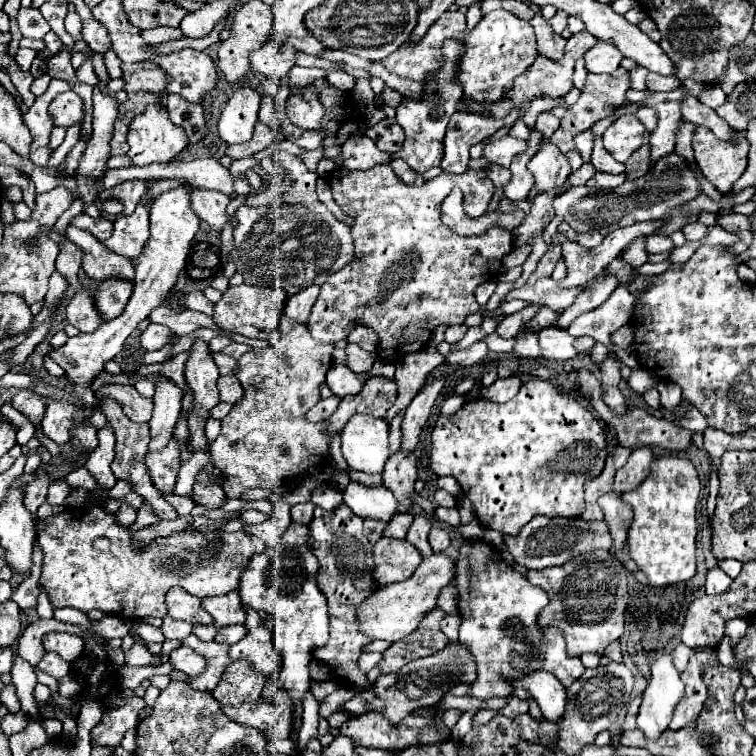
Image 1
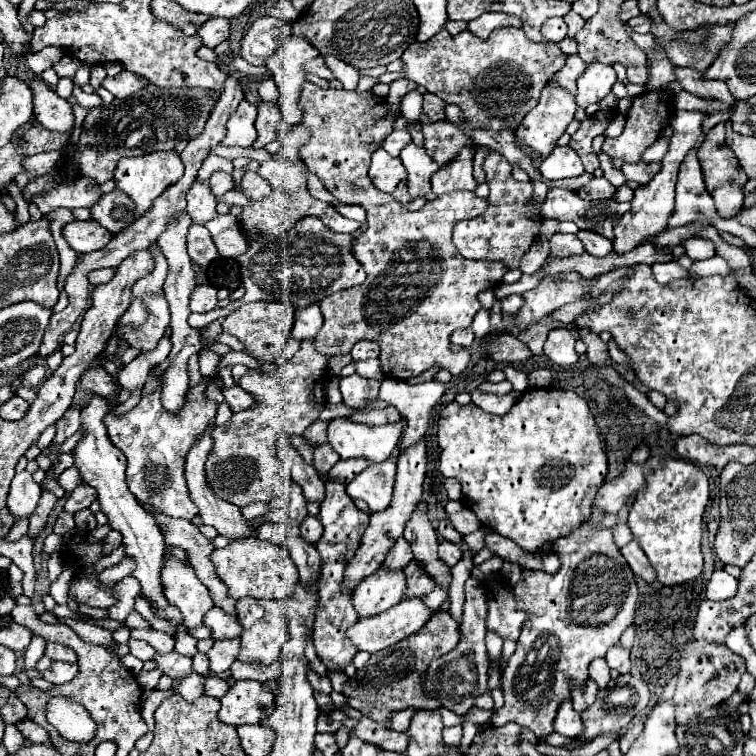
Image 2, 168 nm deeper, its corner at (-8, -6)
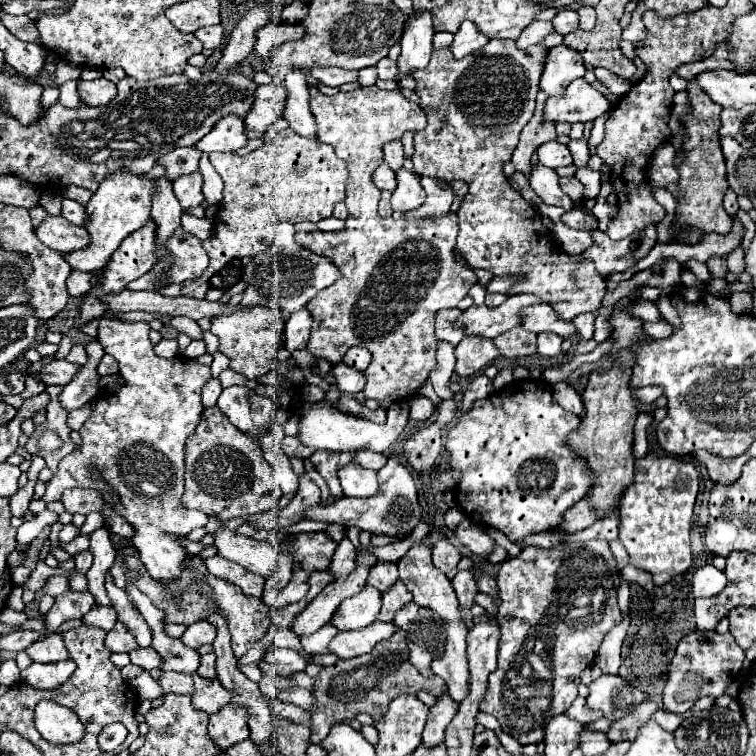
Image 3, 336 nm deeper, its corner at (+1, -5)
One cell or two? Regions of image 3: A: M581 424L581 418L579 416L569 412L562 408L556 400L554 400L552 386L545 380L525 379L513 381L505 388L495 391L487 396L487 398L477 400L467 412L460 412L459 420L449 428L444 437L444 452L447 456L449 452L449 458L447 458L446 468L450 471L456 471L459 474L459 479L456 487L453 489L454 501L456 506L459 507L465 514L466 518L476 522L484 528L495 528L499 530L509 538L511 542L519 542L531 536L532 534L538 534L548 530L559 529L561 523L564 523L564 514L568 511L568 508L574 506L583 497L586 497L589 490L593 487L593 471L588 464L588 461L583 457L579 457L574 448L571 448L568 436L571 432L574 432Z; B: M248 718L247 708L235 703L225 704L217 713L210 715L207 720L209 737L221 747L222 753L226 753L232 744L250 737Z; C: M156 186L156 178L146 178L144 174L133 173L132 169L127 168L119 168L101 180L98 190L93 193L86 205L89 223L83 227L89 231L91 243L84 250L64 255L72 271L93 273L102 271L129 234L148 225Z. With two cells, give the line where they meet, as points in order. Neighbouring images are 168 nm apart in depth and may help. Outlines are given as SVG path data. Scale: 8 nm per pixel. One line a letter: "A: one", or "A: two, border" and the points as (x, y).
A: one
B: one
C: one

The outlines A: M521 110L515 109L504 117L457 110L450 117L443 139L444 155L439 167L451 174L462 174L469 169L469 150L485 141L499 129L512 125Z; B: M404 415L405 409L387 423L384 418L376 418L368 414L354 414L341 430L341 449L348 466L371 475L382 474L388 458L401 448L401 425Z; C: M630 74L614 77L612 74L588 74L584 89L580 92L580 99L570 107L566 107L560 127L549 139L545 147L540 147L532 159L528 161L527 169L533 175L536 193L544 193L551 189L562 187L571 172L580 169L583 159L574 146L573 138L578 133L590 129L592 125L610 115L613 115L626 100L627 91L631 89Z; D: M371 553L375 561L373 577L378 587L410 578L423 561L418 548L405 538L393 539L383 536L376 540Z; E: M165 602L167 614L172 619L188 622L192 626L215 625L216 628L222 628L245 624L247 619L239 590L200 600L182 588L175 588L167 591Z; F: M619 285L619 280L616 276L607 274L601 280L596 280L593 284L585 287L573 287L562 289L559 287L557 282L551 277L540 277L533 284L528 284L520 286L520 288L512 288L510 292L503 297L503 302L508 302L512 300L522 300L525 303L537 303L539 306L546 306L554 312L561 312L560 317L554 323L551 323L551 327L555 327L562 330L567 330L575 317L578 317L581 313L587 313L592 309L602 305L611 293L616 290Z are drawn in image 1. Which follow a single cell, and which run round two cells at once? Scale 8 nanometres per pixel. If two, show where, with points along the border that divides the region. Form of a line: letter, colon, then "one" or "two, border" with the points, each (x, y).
A: one
B: two, border (389, 422), (387, 442), (390, 455)
C: two, border (549, 142), (552, 142), (559, 149), (573, 170)
D: one
E: two, border (201, 600), (201, 606), (215, 624)
F: two, border (586, 287), (573, 300), (561, 312)

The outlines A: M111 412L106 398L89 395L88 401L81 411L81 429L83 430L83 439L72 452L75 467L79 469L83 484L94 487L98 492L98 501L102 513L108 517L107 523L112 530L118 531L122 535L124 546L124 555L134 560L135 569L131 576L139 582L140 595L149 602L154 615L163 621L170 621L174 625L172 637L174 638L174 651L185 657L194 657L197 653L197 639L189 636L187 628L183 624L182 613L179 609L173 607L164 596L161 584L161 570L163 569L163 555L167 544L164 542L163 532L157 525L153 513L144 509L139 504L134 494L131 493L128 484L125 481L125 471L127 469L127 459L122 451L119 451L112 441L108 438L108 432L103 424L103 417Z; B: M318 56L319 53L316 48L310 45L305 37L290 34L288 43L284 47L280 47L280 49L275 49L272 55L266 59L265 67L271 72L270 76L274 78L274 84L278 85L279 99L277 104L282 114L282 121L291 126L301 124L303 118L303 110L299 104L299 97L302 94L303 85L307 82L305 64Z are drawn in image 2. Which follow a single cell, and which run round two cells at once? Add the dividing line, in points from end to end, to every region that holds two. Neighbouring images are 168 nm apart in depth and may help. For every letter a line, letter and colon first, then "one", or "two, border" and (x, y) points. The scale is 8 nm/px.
A: one
B: one

